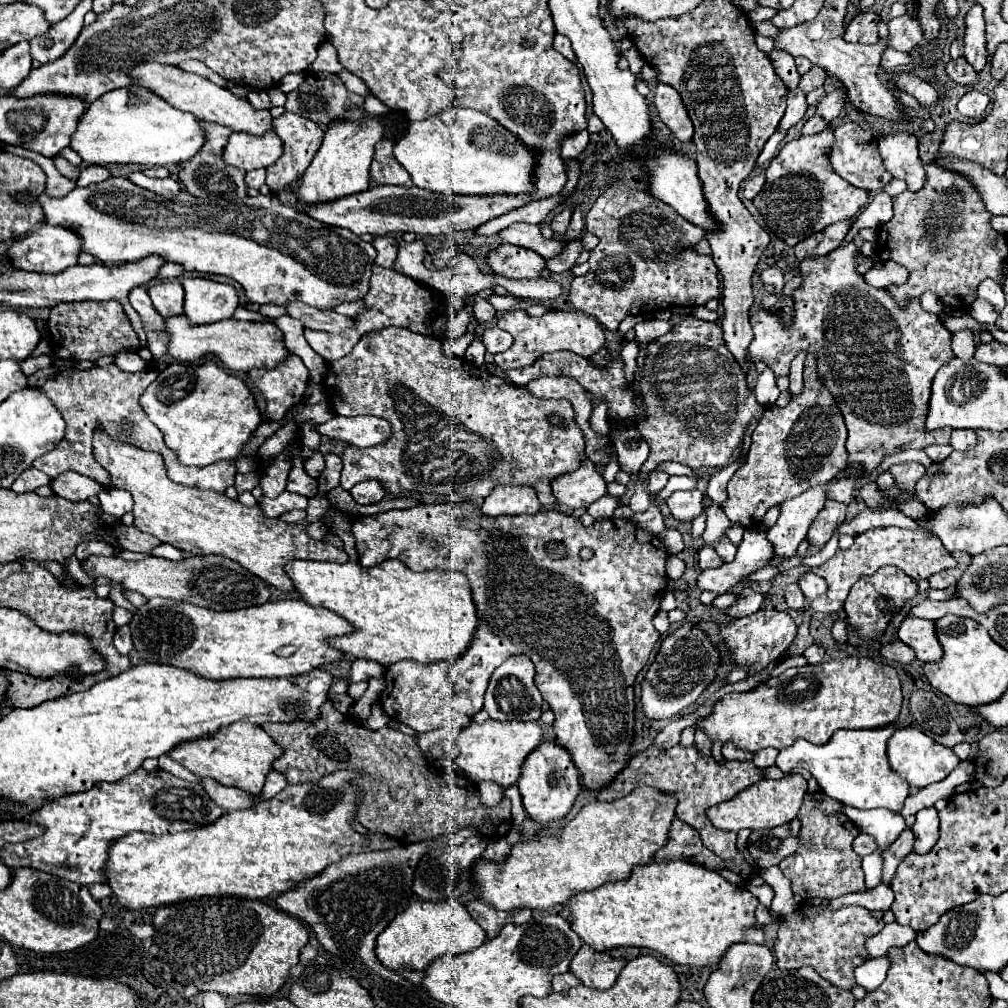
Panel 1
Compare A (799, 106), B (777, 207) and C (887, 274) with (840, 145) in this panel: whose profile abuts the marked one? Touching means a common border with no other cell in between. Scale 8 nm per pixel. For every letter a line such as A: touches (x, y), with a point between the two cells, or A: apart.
A: apart
B: touches (838, 173)
C: apart

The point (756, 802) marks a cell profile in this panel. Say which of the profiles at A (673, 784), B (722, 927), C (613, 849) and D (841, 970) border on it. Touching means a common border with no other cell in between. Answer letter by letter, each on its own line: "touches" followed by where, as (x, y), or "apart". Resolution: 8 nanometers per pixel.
A: touches (726, 801)
B: apart
C: apart
D: apart

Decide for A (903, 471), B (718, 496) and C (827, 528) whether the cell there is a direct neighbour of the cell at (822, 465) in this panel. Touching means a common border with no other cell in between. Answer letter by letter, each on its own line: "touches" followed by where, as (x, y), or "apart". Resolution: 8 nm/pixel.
A: apart
B: touches (731, 478)
C: apart

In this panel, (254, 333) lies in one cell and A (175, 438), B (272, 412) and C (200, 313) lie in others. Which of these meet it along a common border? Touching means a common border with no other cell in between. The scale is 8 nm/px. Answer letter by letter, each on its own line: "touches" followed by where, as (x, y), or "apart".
A: touches (185, 362)
B: touches (269, 368)
C: touches (204, 323)

